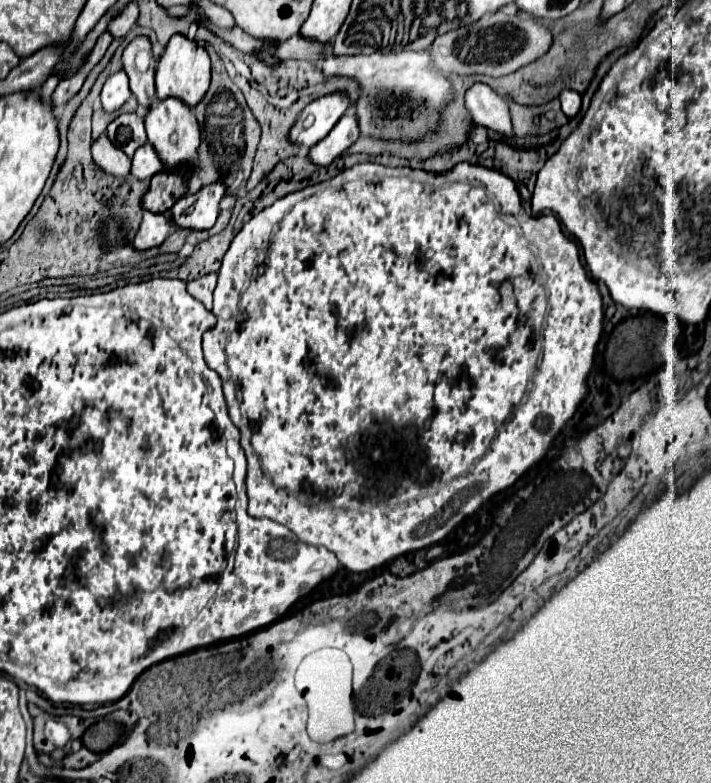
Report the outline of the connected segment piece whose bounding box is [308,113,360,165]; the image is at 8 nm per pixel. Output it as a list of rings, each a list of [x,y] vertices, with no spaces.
[[[346,113],[338,121],[338,125],[334,125],[334,129],[308,151],[308,159],[314,165],[330,165],[358,137],[360,137],[360,133],[358,133],[358,121],[354,121],[352,113]]]

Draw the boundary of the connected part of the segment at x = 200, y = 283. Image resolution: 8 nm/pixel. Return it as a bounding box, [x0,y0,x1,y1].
[188,273,216,309]

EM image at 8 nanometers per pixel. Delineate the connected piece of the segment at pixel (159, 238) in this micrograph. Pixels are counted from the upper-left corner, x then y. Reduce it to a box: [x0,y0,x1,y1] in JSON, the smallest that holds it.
[132,213,174,251]

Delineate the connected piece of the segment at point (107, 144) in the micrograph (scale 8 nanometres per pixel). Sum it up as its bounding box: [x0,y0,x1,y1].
[92,135,130,177]

